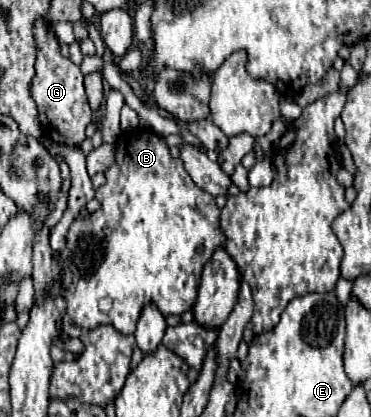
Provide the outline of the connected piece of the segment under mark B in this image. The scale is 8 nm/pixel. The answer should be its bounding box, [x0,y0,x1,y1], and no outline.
[60,129,226,335]

